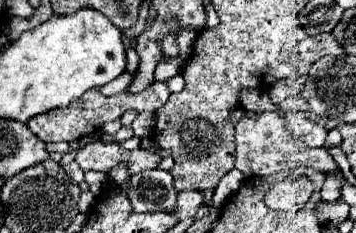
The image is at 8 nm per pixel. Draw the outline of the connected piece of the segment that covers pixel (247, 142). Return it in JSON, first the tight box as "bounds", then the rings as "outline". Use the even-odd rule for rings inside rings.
{"bounds":[236,112,338,176],"outline":[[[258,112],[254,116],[244,116],[236,124],[236,168],[248,176],[270,176],[280,170],[290,170],[296,166],[310,166],[322,174],[332,174],[338,164],[324,148],[310,148],[302,144],[296,136],[286,132],[284,120],[276,112]],[[282,152],[282,156],[280,156]]]}

